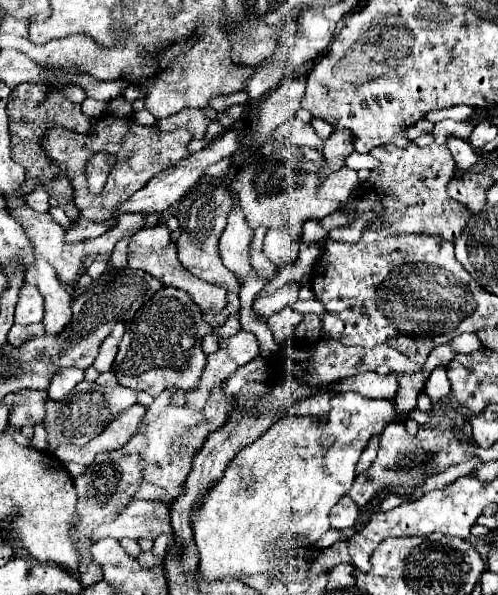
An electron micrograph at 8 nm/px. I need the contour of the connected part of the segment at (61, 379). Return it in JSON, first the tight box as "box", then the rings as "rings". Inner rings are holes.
{"box":[47,367,85,401],"rings":[[[67,367],[67,369],[59,371],[59,373],[51,379],[47,393],[49,393],[51,399],[55,399],[55,401],[65,399],[65,395],[83,379],[83,375],[85,375],[83,369],[79,369],[79,367]]]}

